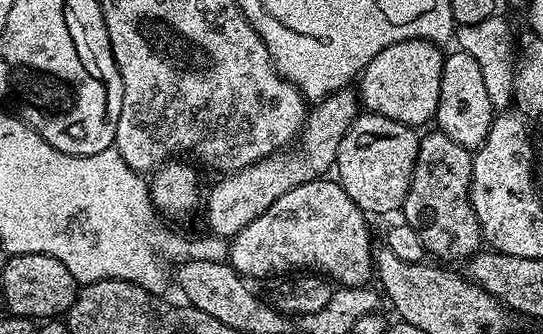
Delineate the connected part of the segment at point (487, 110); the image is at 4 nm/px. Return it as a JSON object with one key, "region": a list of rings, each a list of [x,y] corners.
{"region":[[[459,49],[453,50],[453,52],[453,55],[448,53],[444,57],[440,100],[438,101],[438,109],[434,116],[434,123],[438,130],[446,133],[446,137],[450,137],[450,141],[458,141],[458,145],[475,149],[484,144],[486,137],[490,133],[494,110],[490,103],[489,94],[486,93],[485,82],[482,79],[482,69],[478,67],[478,62],[474,61],[474,58],[470,57],[468,53]]]}

